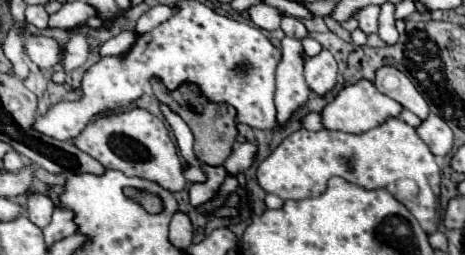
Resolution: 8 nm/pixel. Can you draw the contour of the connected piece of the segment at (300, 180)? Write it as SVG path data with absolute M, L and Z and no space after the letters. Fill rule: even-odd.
M391 118L363 134L347 134L327 128L311 132L301 128L287 136L257 168L259 186L283 200L303 200L319 196L325 192L327 180L333 176L341 176L363 188L389 190L409 208L409 212L419 220L421 228L427 234L437 232L440 223L437 206L441 171L427 144L423 144L415 128L411 128L403 120ZM407 184L409 188L411 184L415 184L415 192L407 192Z

